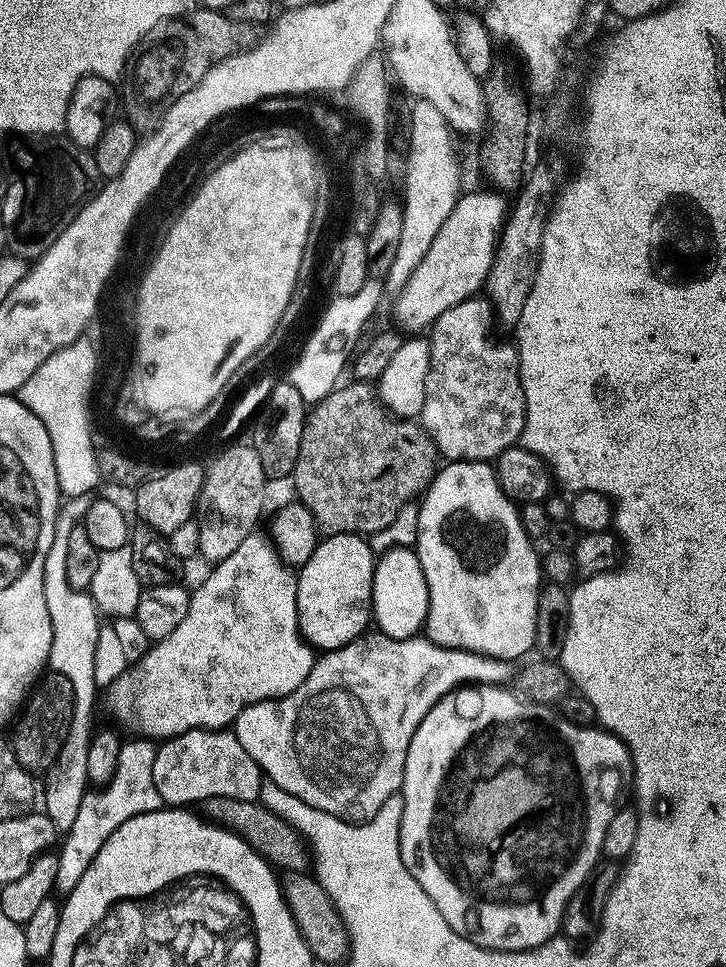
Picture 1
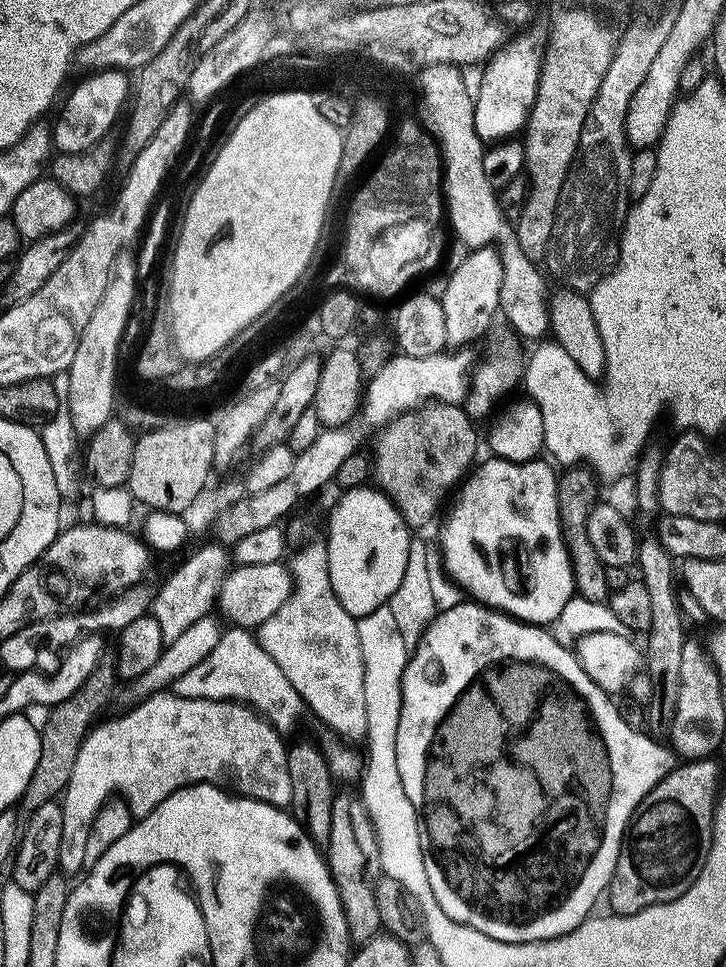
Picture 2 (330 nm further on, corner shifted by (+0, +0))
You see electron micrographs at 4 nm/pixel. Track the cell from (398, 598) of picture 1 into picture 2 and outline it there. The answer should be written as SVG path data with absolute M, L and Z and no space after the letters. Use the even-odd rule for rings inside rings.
M465 602L454 610L439 613L433 620L420 644L411 653L402 686L402 714L398 726L398 774L402 774L402 786L406 790L406 798L410 798L410 802L414 802L414 810L420 819L420 841L426 862L426 878L430 878L430 890L434 890L434 898L438 898L438 906L442 906L442 910L446 910L446 914L448 917L454 918L454 922L464 925L465 928L478 930L482 934L486 934L486 938L494 938L498 942L506 942L507 944L541 944L547 940L560 940L574 930L581 928L589 920L595 913L592 911L595 910L596 903L599 900L601 903L605 899L608 887L612 884L620 851L624 845L624 835L628 832L636 811L640 808L641 802L656 789L657 784L666 779L674 767L674 753L671 747L664 746L662 748L663 745L653 739L651 735L645 734L639 728L628 726L618 714L616 700L605 694L598 686L598 682L594 682L594 678L590 678L590 674L586 674L586 670L580 659L576 657L575 651L569 645L567 648L566 645L559 644L548 632L551 631L547 627L524 624L521 620L515 620L513 616L506 616L494 608L485 608L483 604L475 602Z

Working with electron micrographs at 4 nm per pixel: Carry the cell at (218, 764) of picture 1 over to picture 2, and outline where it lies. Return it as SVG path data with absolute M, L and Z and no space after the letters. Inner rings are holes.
M161 694L141 700L127 711L117 720L93 727L81 746L69 786L62 795L64 825L59 871L63 875L76 878L85 871L86 842L90 839L94 818L98 818L103 808L116 797L122 798L132 809L137 821L154 814L162 802L182 789L195 788L198 784L211 784L249 800L272 804L275 808L287 809L291 805L294 786L290 786L289 745L284 744L285 737L276 727L253 708L235 704L232 700L187 700L175 694Z

